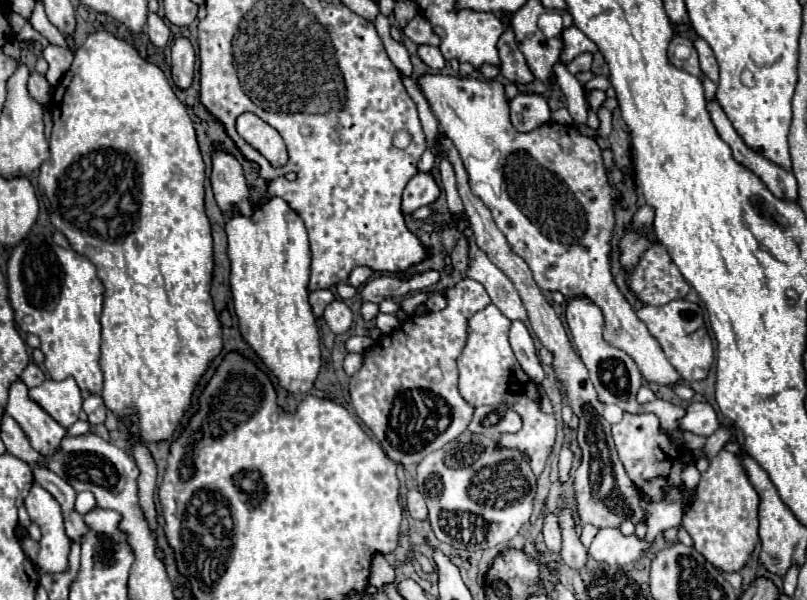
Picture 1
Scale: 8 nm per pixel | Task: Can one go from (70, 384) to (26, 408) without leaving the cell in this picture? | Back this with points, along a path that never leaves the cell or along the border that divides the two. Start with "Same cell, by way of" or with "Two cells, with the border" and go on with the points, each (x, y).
Two cells, with the border (29, 388), (28, 397), (38, 403), (48, 415), (51, 415), (67, 430)

